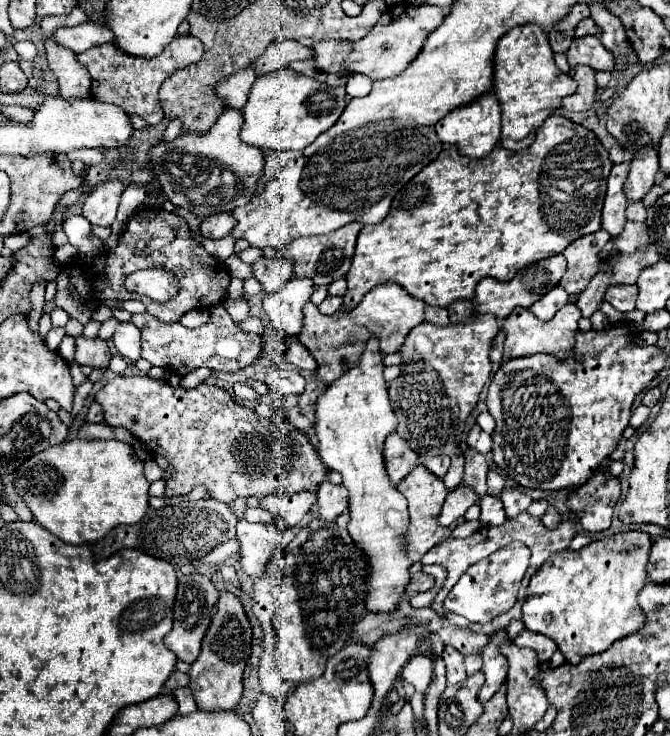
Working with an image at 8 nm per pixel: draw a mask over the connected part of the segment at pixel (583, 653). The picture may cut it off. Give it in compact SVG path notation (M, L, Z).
M627 531L593 541L579 551L565 549L563 553L555 553L555 557L551 557L547 565L541 565L531 577L527 587L523 603L525 629L551 637L571 665L641 631L645 615L637 605L637 593L647 581L645 565L649 549L649 535Z

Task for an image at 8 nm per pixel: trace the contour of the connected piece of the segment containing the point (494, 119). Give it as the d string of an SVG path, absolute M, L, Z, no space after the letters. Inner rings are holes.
M485 93L477 101L473 101L471 105L465 105L465 107L451 111L445 119L441 119L435 125L435 129L437 129L437 135L443 143L455 145L457 151L463 153L465 157L483 159L483 157L487 157L487 153L493 151L493 147L499 141L499 135L501 135L501 105L499 105L499 101L493 93Z

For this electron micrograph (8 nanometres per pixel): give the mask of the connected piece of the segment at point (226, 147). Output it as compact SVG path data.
M227 109L209 133L185 133L175 141L157 143L151 149L149 161L153 163L157 183L173 205L185 207L199 217L207 217L213 213L233 211L253 199L257 183L263 177L263 151L241 141L241 127L243 113Z

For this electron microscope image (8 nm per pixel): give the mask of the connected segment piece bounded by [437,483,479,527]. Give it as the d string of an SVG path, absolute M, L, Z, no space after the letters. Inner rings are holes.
M459 485L459 487L455 487L453 491L449 491L449 495L447 495L447 499L445 499L445 503L443 503L443 509L441 509L441 515L439 515L439 523L441 525L445 525L445 527L449 527L449 525L453 525L459 517L463 517L465 515L465 511L471 507L471 505L475 505L479 501L479 497L477 497L477 493L471 489L471 487L467 487L467 485Z

